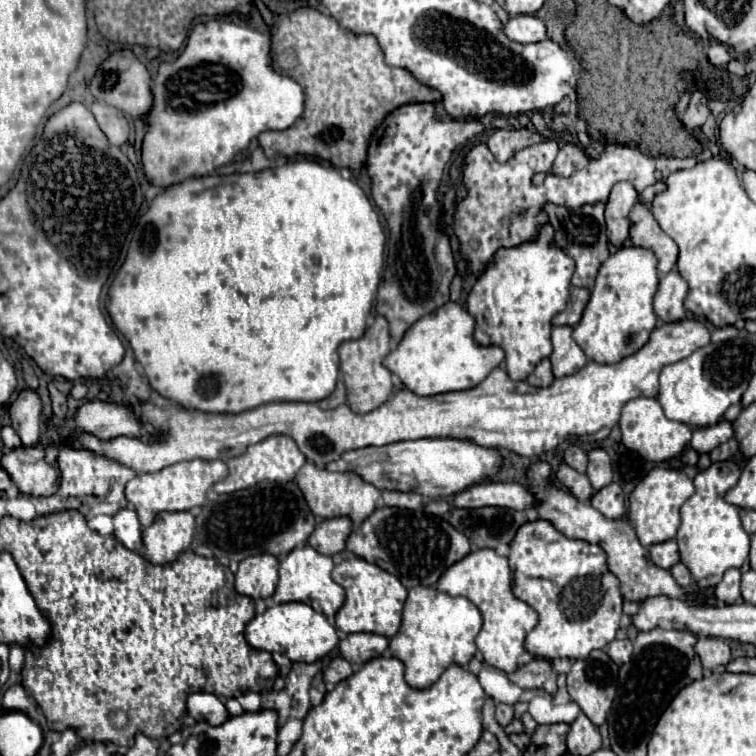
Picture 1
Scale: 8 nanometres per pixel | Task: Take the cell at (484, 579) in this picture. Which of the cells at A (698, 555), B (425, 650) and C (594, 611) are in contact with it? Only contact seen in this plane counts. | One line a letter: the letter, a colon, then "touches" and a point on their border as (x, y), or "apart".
A: apart
B: touches (474, 605)
C: touches (534, 611)

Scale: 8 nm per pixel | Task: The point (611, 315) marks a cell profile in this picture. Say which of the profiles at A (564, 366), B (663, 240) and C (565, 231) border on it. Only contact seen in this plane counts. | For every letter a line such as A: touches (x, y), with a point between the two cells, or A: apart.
A: touches (578, 344)
B: touches (647, 249)
C: touches (598, 270)

